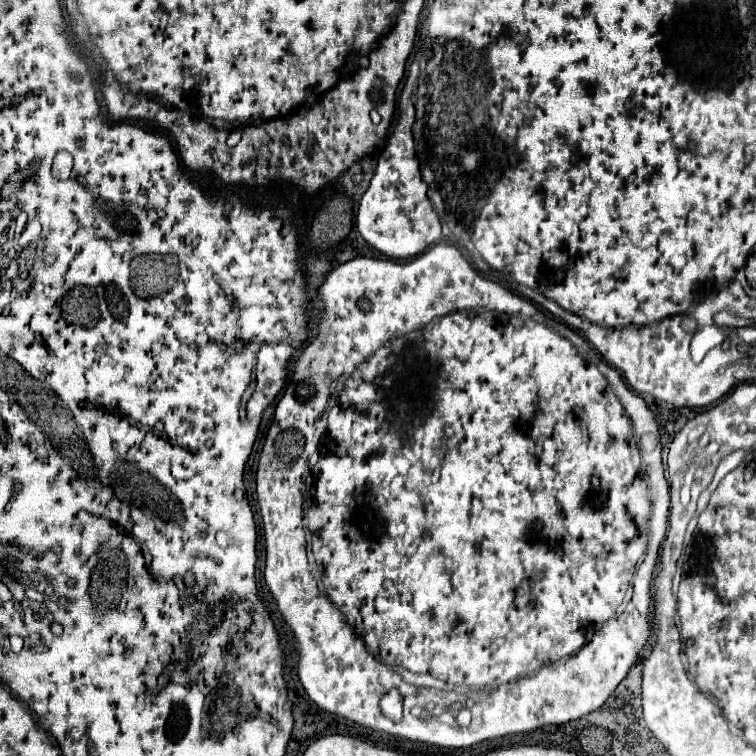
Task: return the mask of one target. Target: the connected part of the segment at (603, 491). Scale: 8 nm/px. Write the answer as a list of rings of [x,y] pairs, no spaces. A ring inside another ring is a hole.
[[[438,242],[438,244],[434,244],[434,246],[432,246],[432,248],[430,248],[430,250],[428,250],[428,252],[424,252],[424,254],[420,254],[420,256],[416,256],[416,258],[412,258],[412,260],[404,260],[404,262],[394,262],[394,260],[388,260],[388,258],[366,258],[366,256],[362,256],[362,258],[354,258],[354,260],[350,260],[350,262],[344,262],[344,264],[340,264],[340,266],[338,266],[338,268],[334,268],[334,270],[332,270],[332,272],[330,272],[330,274],[328,274],[328,276],[326,276],[326,282],[324,282],[324,284],[322,284],[322,288],[320,288],[320,298],[322,298],[322,302],[324,302],[324,310],[322,310],[322,320],[320,320],[320,326],[318,326],[318,330],[320,330],[320,334],[318,334],[318,338],[314,338],[314,340],[312,340],[312,342],[308,342],[308,344],[306,344],[306,348],[304,348],[304,350],[302,350],[302,352],[300,352],[300,356],[298,356],[298,360],[296,360],[296,362],[294,362],[294,372],[292,372],[292,376],[290,376],[290,382],[288,382],[288,386],[286,386],[286,390],[284,390],[284,394],[282,394],[282,398],[280,398],[280,400],[278,400],[278,404],[276,404],[276,414],[274,414],[274,422],[272,422],[272,426],[270,426],[270,430],[268,430],[268,434],[266,434],[266,442],[264,442],[264,448],[262,448],[262,454],[260,454],[260,464],[258,464],[258,472],[256,472],[256,494],[258,494],[258,506],[260,506],[260,514],[262,514],[262,522],[264,522],[264,526],[266,526],[266,570],[264,570],[264,578],[266,578],[266,584],[268,584],[268,588],[270,588],[270,592],[272,592],[272,596],[274,596],[274,600],[276,600],[276,604],[278,604],[278,608],[280,608],[280,612],[282,612],[282,616],[284,616],[284,620],[286,620],[286,624],[288,624],[288,626],[290,626],[290,628],[292,628],[292,632],[294,632],[294,636],[296,636],[296,640],[298,640],[298,644],[300,644],[300,646],[298,646],[298,652],[300,652],[300,666],[298,666],[298,676],[300,676],[300,682],[302,682],[302,686],[304,686],[304,688],[306,688],[306,692],[308,692],[308,696],[310,696],[310,698],[312,698],[312,700],[314,700],[314,702],[316,702],[316,706],[318,706],[318,708],[322,708],[322,710],[326,710],[326,712],[330,712],[330,714],[338,714],[338,716],[342,716],[342,718],[348,718],[348,720],[352,720],[352,722],[356,722],[356,724],[360,724],[360,726],[366,726],[366,728],[372,728],[372,730],[378,730],[378,732],[386,732],[386,734],[392,734],[392,736],[400,736],[400,738],[404,738],[404,739],[408,739],[408,740],[412,740],[412,741],[416,741],[416,742],[423,742],[423,743],[427,743],[427,744],[436,744],[436,746],[440,746],[440,747],[444,747],[444,748],[468,748],[468,747],[469,747],[469,746],[472,746],[472,745],[475,745],[475,744],[478,744],[478,743],[480,743],[480,742],[482,742],[482,741],[484,741],[484,740],[490,740],[490,738],[500,738],[500,736],[506,736],[506,734],[520,734],[520,732],[532,732],[532,730],[536,730],[536,728],[542,728],[542,726],[548,726],[548,724],[566,724],[566,722],[572,722],[572,720],[578,720],[578,718],[582,718],[582,716],[586,716],[586,714],[590,714],[590,712],[594,712],[594,710],[598,710],[598,708],[600,708],[600,706],[604,706],[604,702],[606,702],[606,700],[608,700],[608,698],[610,698],[610,694],[612,694],[612,692],[614,692],[614,690],[616,690],[616,686],[618,686],[618,684],[620,684],[620,682],[622,682],[622,680],[624,680],[624,678],[626,678],[626,674],[628,674],[628,670],[630,670],[630,668],[632,668],[632,666],[634,666],[634,664],[636,664],[636,660],[638,660],[638,656],[640,656],[640,652],[642,652],[642,650],[644,650],[644,648],[646,648],[646,644],[648,644],[648,642],[650,642],[650,636],[652,636],[652,622],[650,622],[650,618],[652,618],[652,596],[650,596],[650,584],[652,584],[652,576],[654,576],[654,570],[656,570],[656,564],[658,564],[658,550],[660,550],[660,544],[662,544],[662,540],[664,540],[664,538],[665,538],[665,536],[666,536],[666,520],[668,520],[668,516],[669,516],[669,513],[670,513],[670,495],[669,495],[669,494],[670,494],[670,488],[669,488],[669,485],[668,485],[668,482],[667,482],[667,480],[666,480],[666,478],[665,478],[665,475],[664,475],[664,469],[663,469],[663,465],[662,465],[662,457],[661,457],[661,454],[662,454],[662,445],[661,445],[661,442],[660,442],[660,435],[659,435],[659,427],[658,427],[658,425],[657,425],[657,423],[656,423],[656,420],[655,420],[655,418],[654,418],[654,415],[653,415],[653,413],[652,413],[652,412],[651,412],[651,410],[650,410],[650,409],[649,409],[649,408],[648,408],[648,406],[647,406],[647,405],[646,405],[646,402],[645,402],[645,401],[644,401],[644,400],[643,400],[643,398],[641,398],[641,397],[640,397],[640,396],[638,396],[638,395],[636,395],[636,394],[635,394],[635,393],[634,393],[634,392],[630,392],[630,389],[629,389],[629,387],[628,387],[628,386],[627,386],[627,384],[626,384],[626,383],[625,383],[625,382],[624,382],[624,381],[623,381],[623,379],[622,379],[622,377],[621,377],[621,376],[620,376],[620,374],[618,374],[618,371],[617,371],[617,370],[614,370],[614,368],[612,368],[612,366],[608,366],[608,364],[604,364],[604,360],[602,360],[602,358],[600,358],[600,356],[598,356],[598,354],[596,354],[596,352],[594,352],[594,350],[590,350],[590,344],[586,344],[586,340],[582,340],[582,354],[580,354],[580,352],[578,352],[578,348],[576,348],[576,346],[574,346],[574,344],[572,344],[572,342],[570,342],[570,340],[568,340],[568,338],[564,338],[564,336],[560,336],[560,334],[558,334],[558,332],[554,332],[554,330],[552,330],[552,328],[550,328],[550,326],[548,326],[548,324],[542,324],[542,322],[536,322],[536,320],[542,320],[542,318],[546,318],[546,316],[544,316],[544,314],[542,314],[542,312],[540,312],[540,310],[538,310],[538,308],[536,308],[536,306],[534,306],[534,304],[530,304],[530,302],[528,302],[528,300],[524,300],[524,298],[520,298],[520,296],[516,296],[516,294],[514,294],[514,293],[512,293],[512,292],[510,292],[510,291],[509,291],[509,290],[507,290],[507,289],[506,289],[506,288],[504,288],[504,286],[501,286],[501,285],[500,285],[500,284],[498,284],[498,282],[492,282],[492,280],[490,280],[490,278],[486,278],[486,276],[484,276],[484,274],[480,274],[480,272],[478,272],[478,270],[476,270],[476,268],[472,268],[472,266],[470,266],[470,264],[468,264],[468,260],[466,260],[466,258],[464,258],[464,256],[462,256],[462,254],[460,254],[460,250],[458,250],[458,248],[456,248],[456,246],[452,246],[452,244],[444,244],[444,242]],[[496,306],[514,306],[514,312],[512,312],[512,314],[516,314],[516,312],[518,312],[518,314],[522,314],[522,316],[534,316],[534,318],[520,318],[520,316],[506,316],[506,314],[504,314],[504,312],[498,312],[498,310],[496,310]],[[582,356],[584,356],[584,358],[586,358],[586,356],[588,356],[588,358],[590,358],[590,360],[592,360],[592,362],[594,362],[594,364],[586,364],[586,360],[582,360]],[[345,374],[347,374],[347,375],[350,375],[350,378],[348,378],[348,382],[346,382],[346,388],[344,388],[344,392],[340,392],[340,394],[336,394],[336,406],[334,406],[334,410],[330,410],[330,412],[328,412],[328,420],[326,420],[326,432],[324,432],[324,434],[322,434],[322,438],[320,438],[320,444],[318,444],[318,440],[316,440],[316,432],[314,432],[314,430],[316,430],[316,422],[318,422],[318,420],[320,420],[320,416],[322,416],[322,412],[324,412],[324,408],[326,408],[326,402],[328,402],[328,396],[330,396],[330,384],[332,384],[332,380],[336,380],[336,378],[338,378],[338,377],[340,377],[340,376],[341,376],[341,375],[345,375]],[[306,460],[308,460],[308,466],[310,466],[310,476],[303,476],[303,477],[302,477],[302,472],[304,472],[304,466],[306,466]]]

